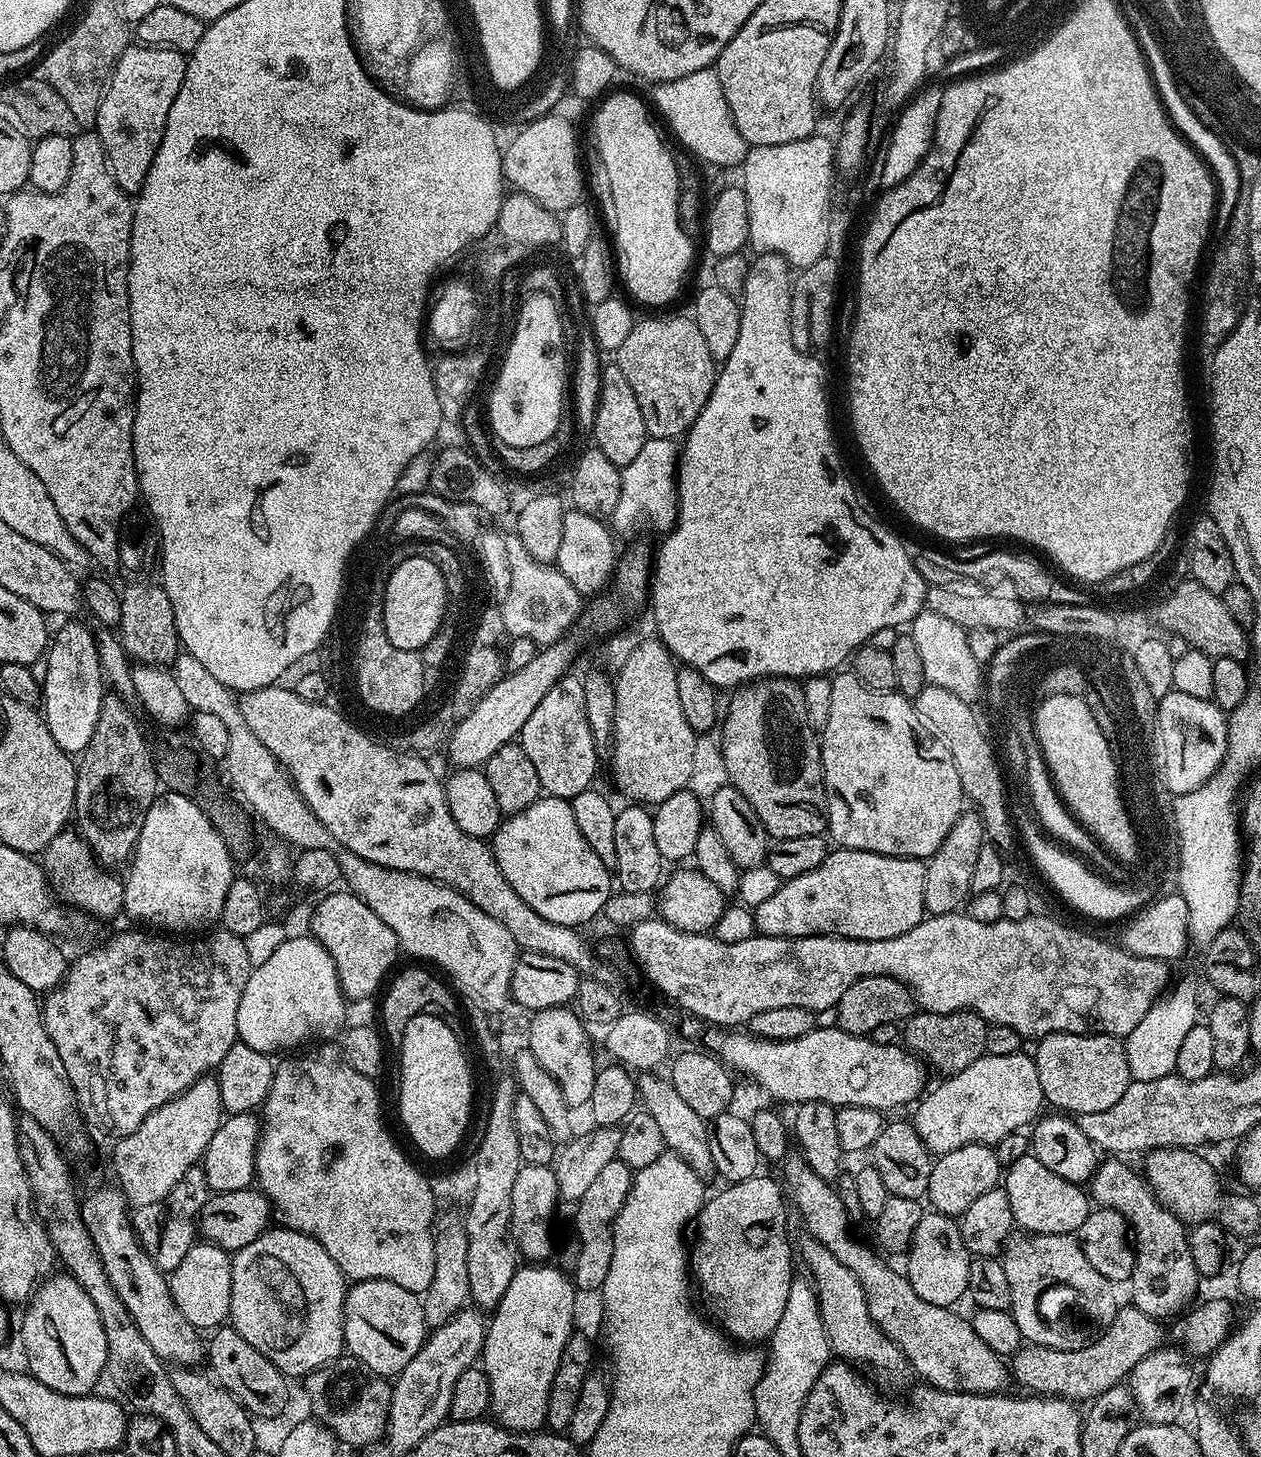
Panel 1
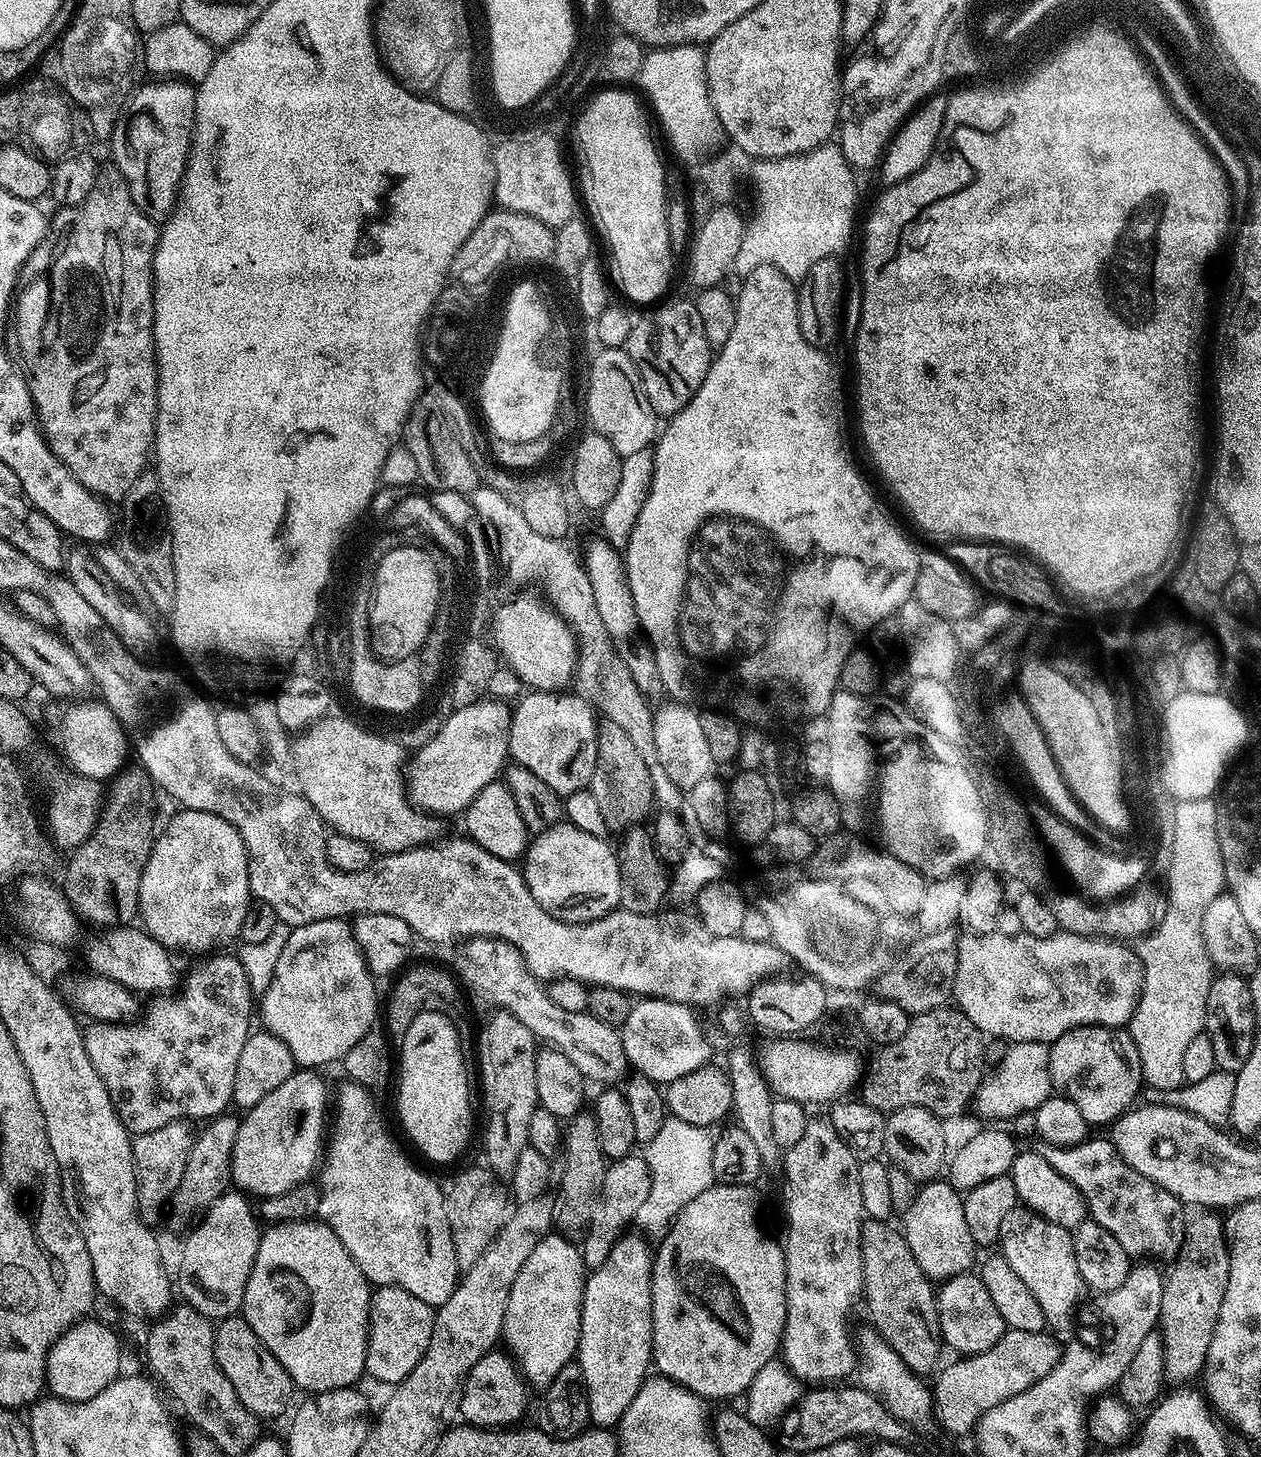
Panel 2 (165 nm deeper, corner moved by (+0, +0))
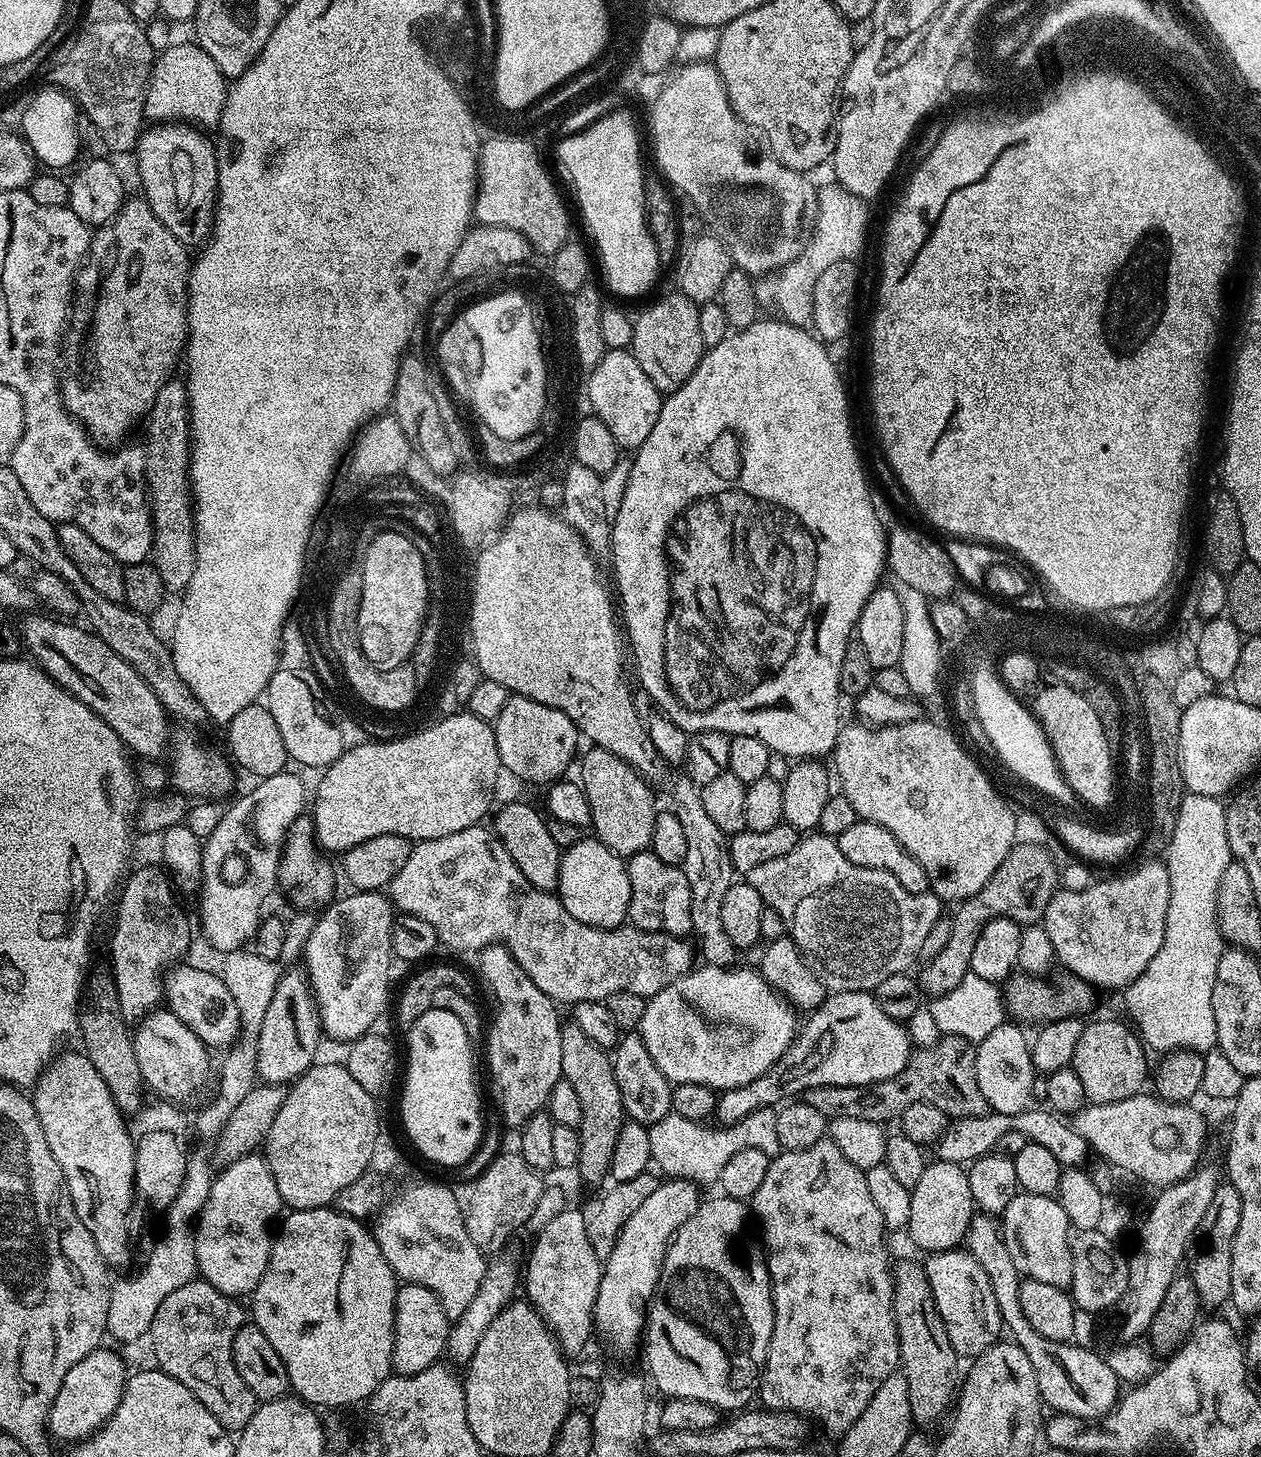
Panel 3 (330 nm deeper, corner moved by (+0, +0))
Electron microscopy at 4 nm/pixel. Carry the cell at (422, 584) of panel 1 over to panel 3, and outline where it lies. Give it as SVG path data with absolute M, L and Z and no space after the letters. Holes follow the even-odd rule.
M381 531L367 541L363 549L366 556L364 572L364 612L358 613L358 634L364 643L366 659L375 668L390 670L394 666L407 663L416 651L416 643L423 625L420 612L424 612L424 564L422 554L416 552L414 542L402 533Z

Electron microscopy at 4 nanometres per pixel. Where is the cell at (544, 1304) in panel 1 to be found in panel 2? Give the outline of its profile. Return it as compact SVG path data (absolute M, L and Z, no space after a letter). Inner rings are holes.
M567 1235L544 1236L542 1242L534 1246L530 1258L526 1258L526 1266L518 1270L518 1278L514 1278L514 1286L510 1286L510 1302L506 1302L503 1343L508 1343L507 1349L518 1363L527 1383L537 1390L548 1388L550 1382L554 1382L558 1370L562 1370L562 1366L573 1363L580 1347L586 1269L581 1249L577 1245L575 1248L571 1243L575 1244Z

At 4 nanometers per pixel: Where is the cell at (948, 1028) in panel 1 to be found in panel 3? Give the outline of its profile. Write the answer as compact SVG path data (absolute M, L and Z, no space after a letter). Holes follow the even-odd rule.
M947 1036L938 1039L937 1044L929 1048L913 1051L908 1065L897 1076L889 1080L883 1080L877 1084L870 1084L863 1088L858 1086L814 1086L807 1088L802 1094L802 1103L806 1106L814 1106L818 1114L822 1114L829 1121L834 1118L866 1118L866 1122L878 1122L884 1124L888 1120L895 1121L914 1102L930 1102L930 1106L938 1106L949 1118L961 1116L986 1116L990 1109L982 1091L978 1088L978 1077L975 1073L976 1049L971 1043L962 1037Z

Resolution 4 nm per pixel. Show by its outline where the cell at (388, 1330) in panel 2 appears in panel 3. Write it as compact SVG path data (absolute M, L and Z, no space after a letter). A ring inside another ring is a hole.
M401 1283L396 1289L393 1369L401 1376L409 1376L418 1374L418 1370L426 1370L431 1364L437 1363L445 1355L449 1327L448 1316L442 1310L442 1302L434 1294L434 1290L421 1284Z

